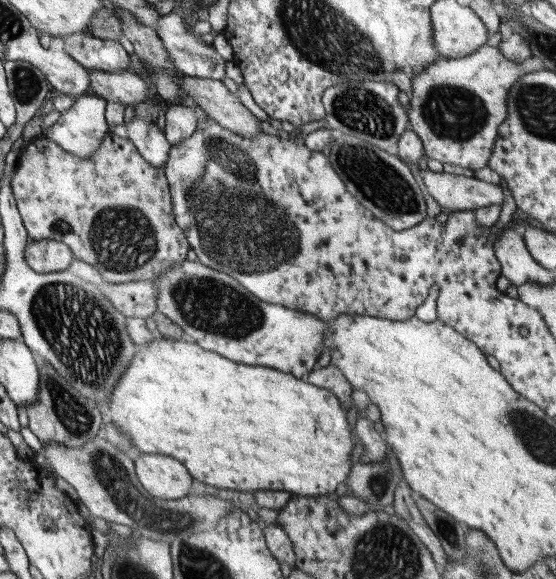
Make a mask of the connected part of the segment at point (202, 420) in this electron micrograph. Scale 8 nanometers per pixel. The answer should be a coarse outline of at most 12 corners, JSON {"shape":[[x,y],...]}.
{"shape":[[186,338],[136,348],[110,418],[232,492],[328,496],[330,390]]}

